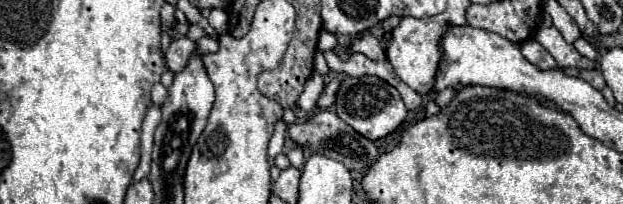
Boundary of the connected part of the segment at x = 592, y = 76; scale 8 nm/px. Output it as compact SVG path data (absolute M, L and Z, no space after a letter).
M567 69L565 71L567 75L571 75L571 77L579 77L579 79L583 79L583 81L587 81L591 87L595 87L595 89L603 89L605 87L605 79L603 79L603 75L601 75L601 71L597 71L597 69L593 69L593 71L579 71L579 69Z

